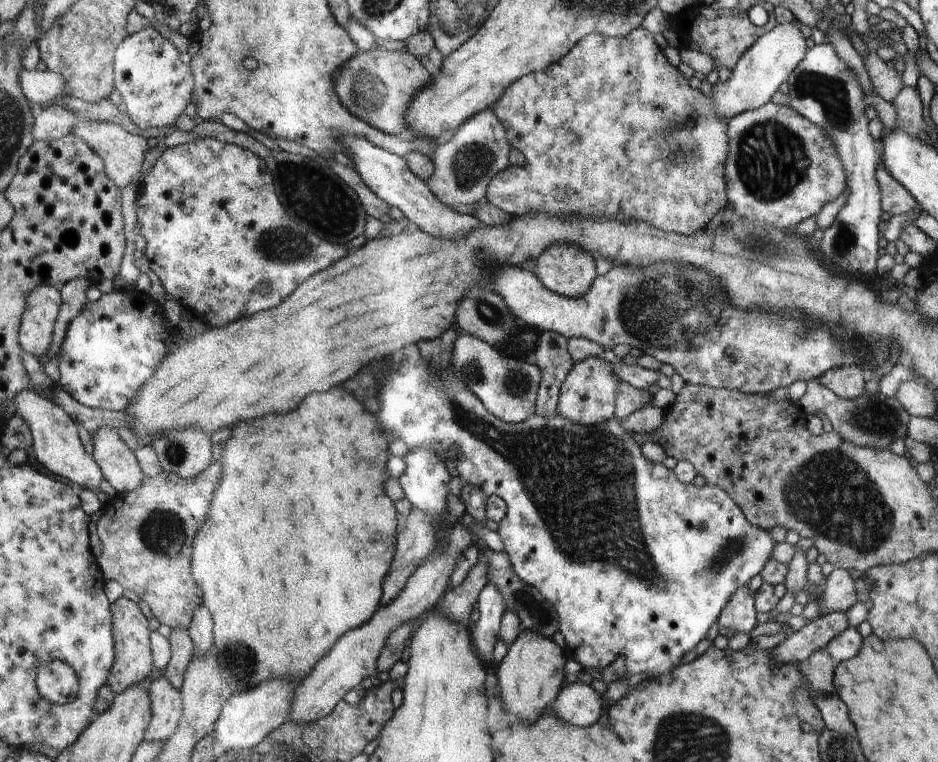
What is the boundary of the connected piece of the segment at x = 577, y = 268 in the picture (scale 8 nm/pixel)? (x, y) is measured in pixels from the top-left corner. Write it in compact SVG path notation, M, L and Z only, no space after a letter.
M572 242L550 244L550 247L532 262L532 271L546 288L570 298L584 297L596 279L596 266L594 266L592 254L580 248L580 244L572 244Z

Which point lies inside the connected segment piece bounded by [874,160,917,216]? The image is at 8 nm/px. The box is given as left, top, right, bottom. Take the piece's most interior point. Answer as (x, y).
(896, 199)

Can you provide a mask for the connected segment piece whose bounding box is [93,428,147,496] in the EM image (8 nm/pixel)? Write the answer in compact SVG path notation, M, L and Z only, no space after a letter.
M104 428L93 435L96 440L98 464L102 464L106 480L117 490L119 496L138 492L147 475L138 461L137 452L124 442L116 428Z

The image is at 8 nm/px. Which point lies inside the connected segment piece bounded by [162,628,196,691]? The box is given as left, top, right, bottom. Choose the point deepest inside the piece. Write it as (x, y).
(184, 650)

